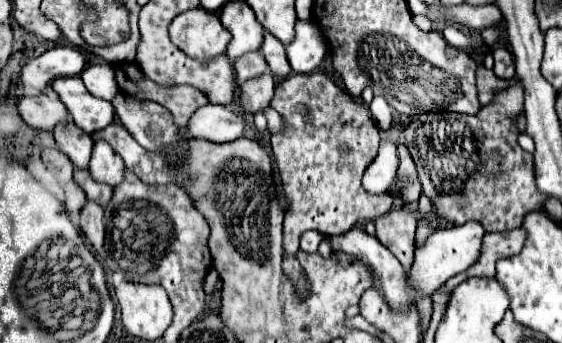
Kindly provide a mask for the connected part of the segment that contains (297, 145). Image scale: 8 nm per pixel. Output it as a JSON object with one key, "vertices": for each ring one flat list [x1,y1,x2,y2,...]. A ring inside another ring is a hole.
{"vertices":[[315,71,307,75,291,73,275,87,275,97,271,99,271,107,283,117,283,129,275,135,271,135,271,147,275,165,279,169,285,197,289,201,289,207,285,211,285,225,283,225,283,271,289,279,295,281,299,287,299,293,305,295,305,277,301,273,297,252,300,249,300,237,303,231,316,230,325,237,343,235,347,233,355,223,359,221,375,221,379,215,385,215,393,207,391,195,371,195,363,189,361,177,365,169,373,163,379,149,379,129,369,119,369,111,353,101,349,95,345,95,327,75],[297,105,305,105,307,113,301,113]]}

